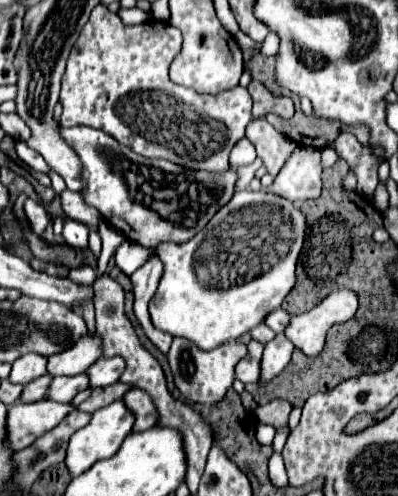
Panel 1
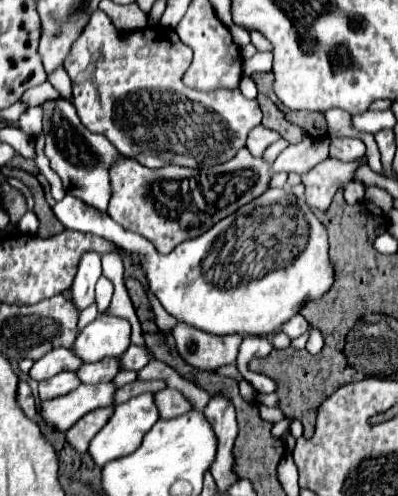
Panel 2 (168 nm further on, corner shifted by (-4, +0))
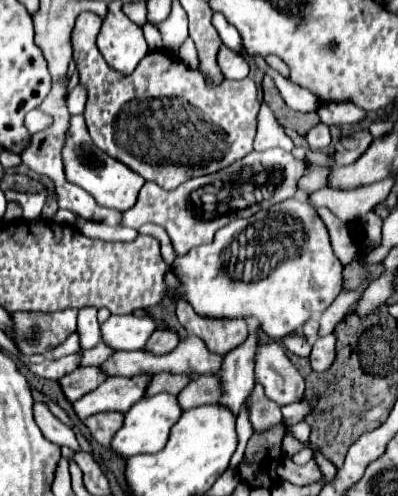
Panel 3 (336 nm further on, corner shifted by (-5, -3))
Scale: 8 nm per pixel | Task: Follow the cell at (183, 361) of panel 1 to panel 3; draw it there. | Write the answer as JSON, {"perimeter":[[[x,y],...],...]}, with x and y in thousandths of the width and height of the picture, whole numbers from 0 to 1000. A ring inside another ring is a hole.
{"perimeter":[[[462,603],[447,607],[442,635],[457,659],[472,671],[497,675],[533,712],[568,716],[578,704],[598,700],[623,679],[623,651],[613,643],[533,647],[528,639],[503,639]]]}

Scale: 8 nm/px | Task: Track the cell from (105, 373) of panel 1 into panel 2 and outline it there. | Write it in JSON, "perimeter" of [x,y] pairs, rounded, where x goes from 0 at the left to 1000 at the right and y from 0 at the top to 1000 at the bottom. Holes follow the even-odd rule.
{"perimeter":[[[324,698],[309,718],[299,718],[299,738],[304,746],[354,746],[374,730],[374,706],[354,698]]]}

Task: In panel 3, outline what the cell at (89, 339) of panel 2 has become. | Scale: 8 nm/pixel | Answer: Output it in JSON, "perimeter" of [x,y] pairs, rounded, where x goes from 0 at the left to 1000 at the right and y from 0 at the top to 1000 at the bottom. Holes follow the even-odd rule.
{"perimeter":[[[281,635],[266,651],[256,651],[256,683],[291,708],[342,708],[362,704],[372,675],[392,663],[397,651],[382,635]]]}

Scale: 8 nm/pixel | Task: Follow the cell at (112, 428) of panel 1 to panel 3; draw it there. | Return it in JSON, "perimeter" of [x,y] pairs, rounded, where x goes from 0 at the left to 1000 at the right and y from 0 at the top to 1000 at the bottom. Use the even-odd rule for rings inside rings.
{"perimeter":[[[397,792],[382,800],[362,800],[342,817],[332,817],[332,825],[317,833],[307,865],[281,885],[281,905],[307,921],[332,921],[352,913],[397,913],[402,905],[412,905],[422,889],[422,873],[432,857],[452,845],[452,837],[457,837],[457,825],[447,817],[442,796]]]}

